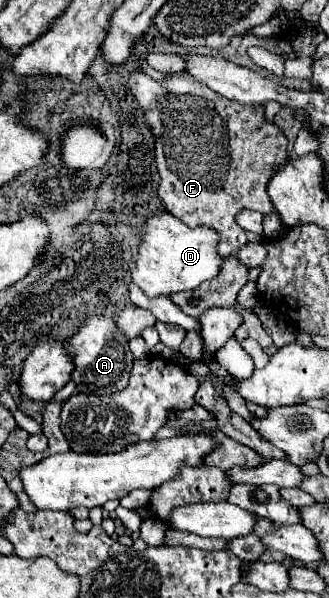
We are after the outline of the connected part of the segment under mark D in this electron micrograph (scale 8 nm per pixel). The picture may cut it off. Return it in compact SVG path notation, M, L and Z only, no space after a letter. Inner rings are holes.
M163 213L145 223L139 253L135 255L133 283L139 285L147 297L169 297L179 291L193 291L203 281L219 275L223 257L217 253L219 233L209 227L187 227L177 217Z

